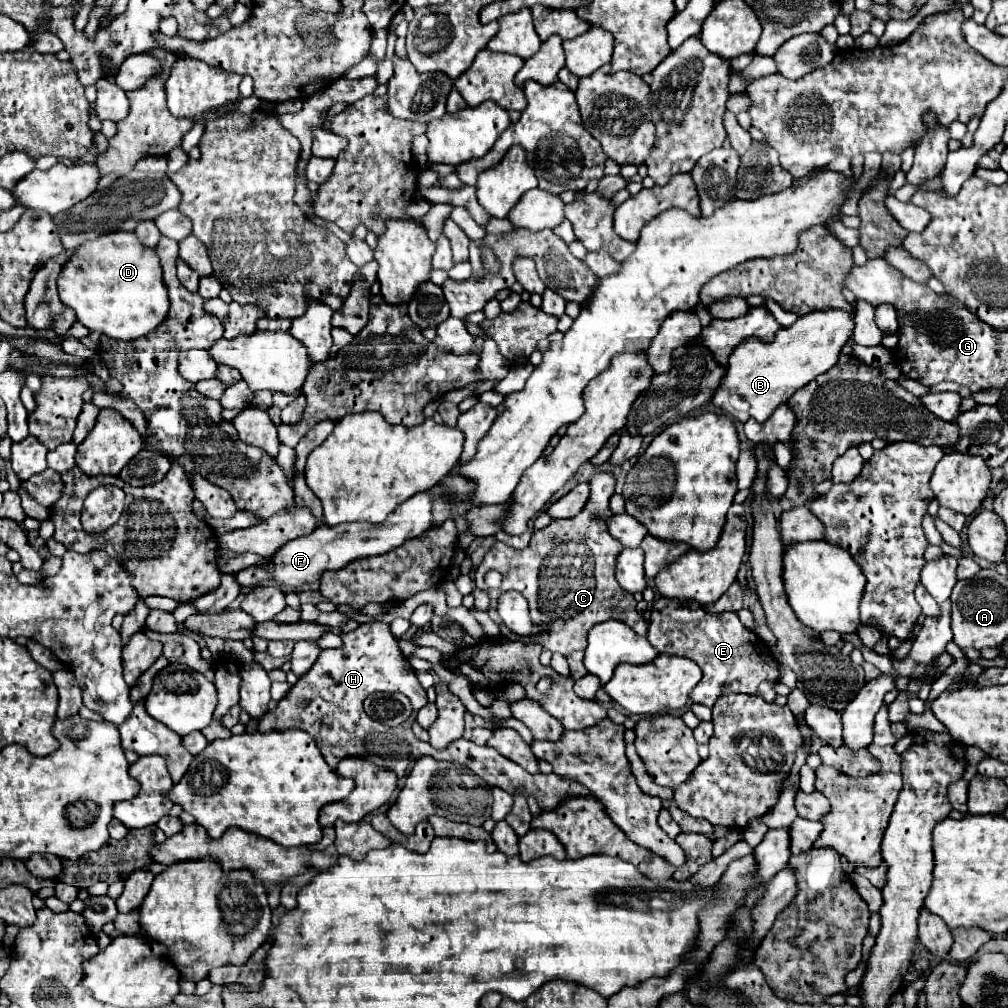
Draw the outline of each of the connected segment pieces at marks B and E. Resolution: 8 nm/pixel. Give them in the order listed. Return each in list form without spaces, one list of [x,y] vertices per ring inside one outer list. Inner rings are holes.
[[[824,310],[800,316],[792,326],[780,328],[772,342],[762,342],[758,338],[742,340],[728,358],[726,374],[712,396],[712,404],[740,422],[750,418],[764,422],[780,404],[786,404],[796,390],[818,374],[828,372],[838,362],[838,354],[852,336],[852,328],[852,314],[844,310]],[[736,398],[746,402],[742,410],[734,402]]]
[[[660,598],[654,602],[650,612],[648,636],[652,646],[658,646],[658,652],[678,654],[692,658],[700,670],[702,680],[690,694],[692,702],[700,702],[706,706],[714,706],[724,688],[742,694],[762,696],[766,702],[776,700],[776,682],[778,682],[778,662],[770,652],[770,660],[762,660],[764,644],[762,640],[748,628],[742,626],[736,612],[722,614],[704,614],[702,606],[678,606],[678,602],[670,602],[668,598]]]

